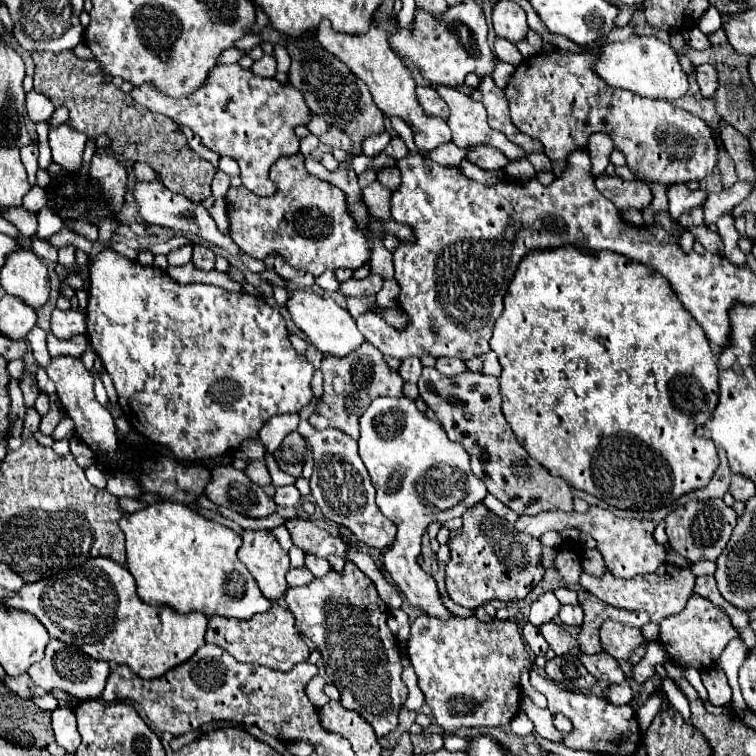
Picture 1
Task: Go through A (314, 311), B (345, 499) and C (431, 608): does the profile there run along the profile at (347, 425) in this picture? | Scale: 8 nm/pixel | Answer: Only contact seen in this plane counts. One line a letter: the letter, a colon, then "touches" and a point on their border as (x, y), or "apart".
A: touches (348, 354)
B: touches (332, 427)
C: touches (368, 407)

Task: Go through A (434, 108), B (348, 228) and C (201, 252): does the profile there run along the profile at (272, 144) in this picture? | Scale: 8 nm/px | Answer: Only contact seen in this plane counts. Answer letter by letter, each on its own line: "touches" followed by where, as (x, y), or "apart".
A: apart
B: touches (269, 178)
C: apart

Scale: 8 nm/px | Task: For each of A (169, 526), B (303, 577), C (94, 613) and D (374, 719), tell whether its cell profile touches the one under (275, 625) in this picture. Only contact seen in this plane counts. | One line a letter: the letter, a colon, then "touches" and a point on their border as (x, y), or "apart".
A: touches (241, 619)
B: apart
C: touches (206, 630)
D: touches (294, 623)

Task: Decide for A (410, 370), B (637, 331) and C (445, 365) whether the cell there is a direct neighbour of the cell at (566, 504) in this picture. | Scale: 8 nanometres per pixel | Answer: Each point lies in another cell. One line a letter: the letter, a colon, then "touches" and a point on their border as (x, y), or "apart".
A: touches (420, 374)
B: touches (520, 442)
C: touches (451, 375)

